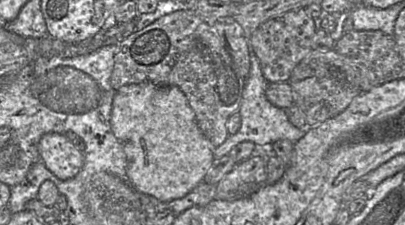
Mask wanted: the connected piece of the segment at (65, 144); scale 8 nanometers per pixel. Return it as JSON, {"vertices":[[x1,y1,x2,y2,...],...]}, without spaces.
{"vertices":[[60,133,43,135,38,144,40,160,60,180,74,178,83,168,84,154]]}

